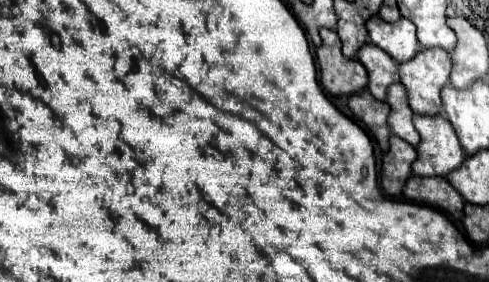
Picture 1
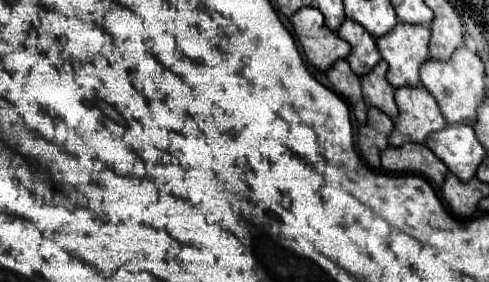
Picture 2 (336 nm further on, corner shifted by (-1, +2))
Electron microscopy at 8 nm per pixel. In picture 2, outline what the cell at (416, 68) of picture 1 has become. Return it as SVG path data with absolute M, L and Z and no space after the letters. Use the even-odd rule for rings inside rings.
M397 23L393 31L375 39L381 57L387 61L387 79L397 87L417 87L419 67L429 59L429 37L427 27Z

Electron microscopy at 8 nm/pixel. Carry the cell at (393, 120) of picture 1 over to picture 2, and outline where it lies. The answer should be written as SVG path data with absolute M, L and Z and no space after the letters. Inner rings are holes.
M379 61L367 75L361 77L361 87L363 87L363 99L369 107L381 109L389 117L397 117L397 103L393 97L393 87L389 85L387 77L387 63Z

